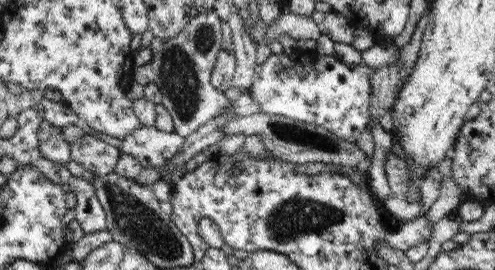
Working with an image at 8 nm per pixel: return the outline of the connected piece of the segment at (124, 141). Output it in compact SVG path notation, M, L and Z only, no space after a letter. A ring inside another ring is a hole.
M139 125L138 128L132 130L132 134L118 138L117 145L120 147L121 152L133 156L142 168L164 168L166 162L176 156L176 152L182 148L185 138L176 134L175 132L162 132L154 126Z

